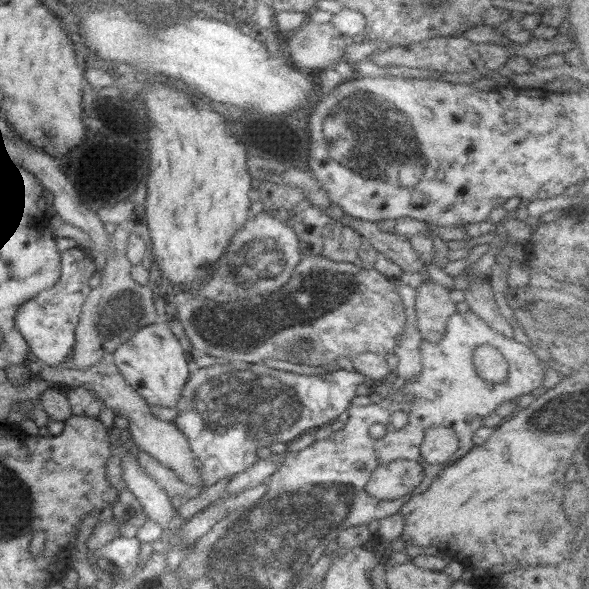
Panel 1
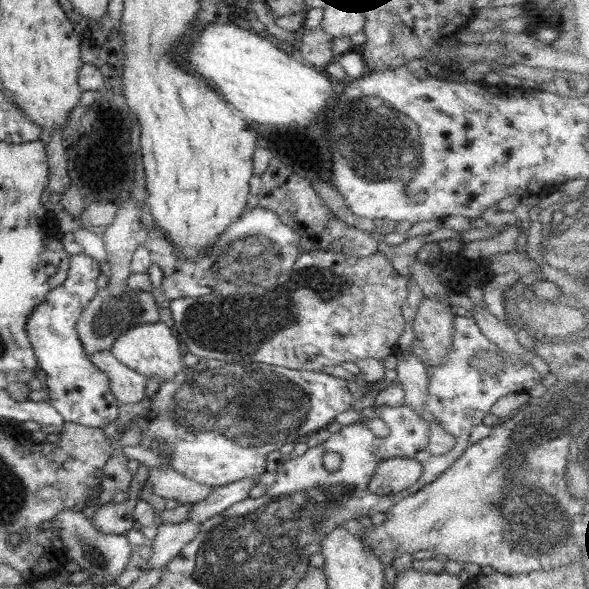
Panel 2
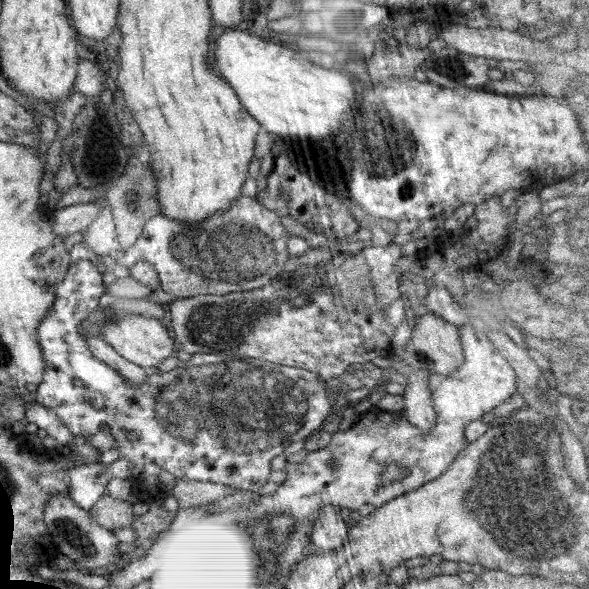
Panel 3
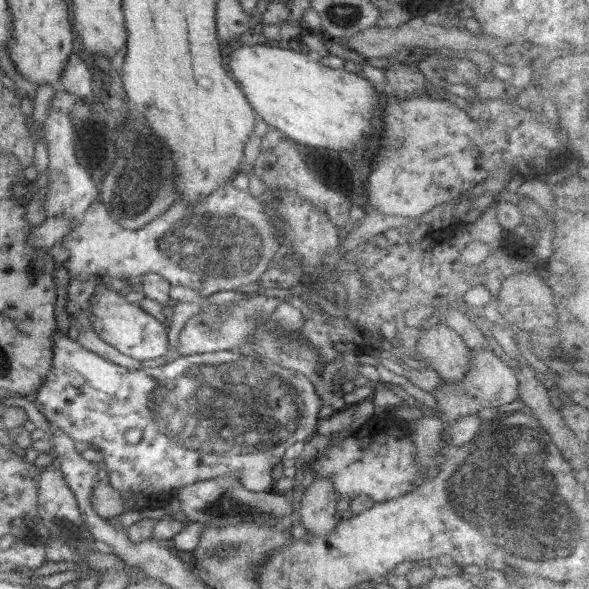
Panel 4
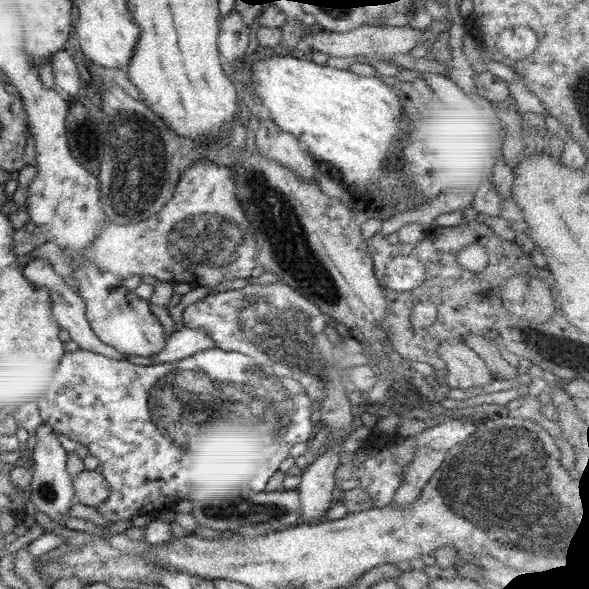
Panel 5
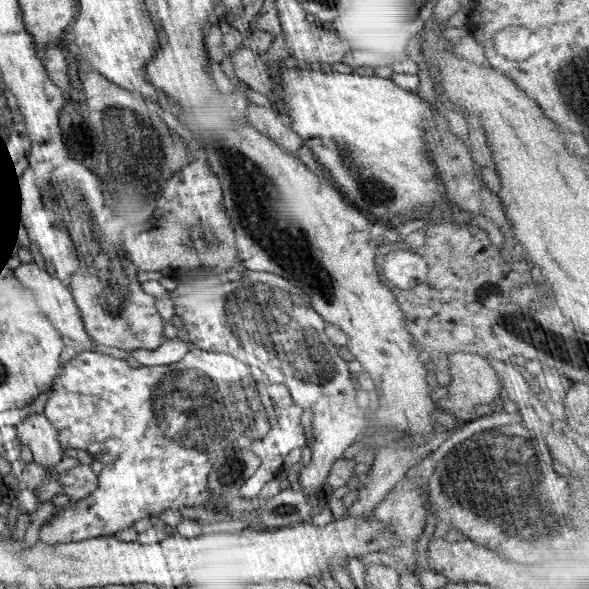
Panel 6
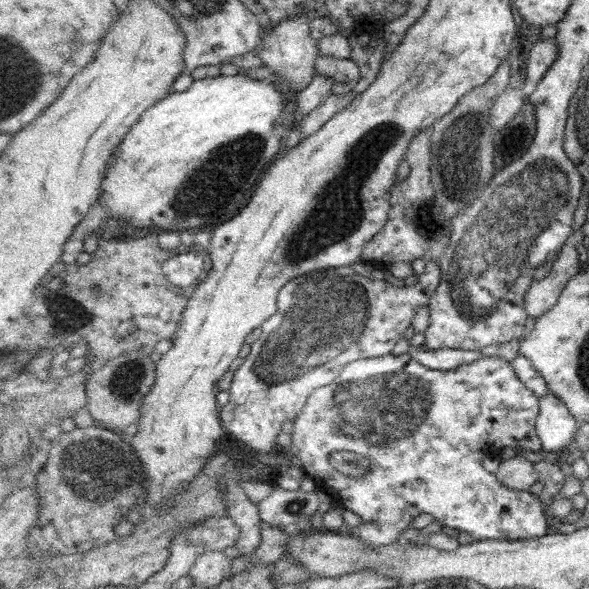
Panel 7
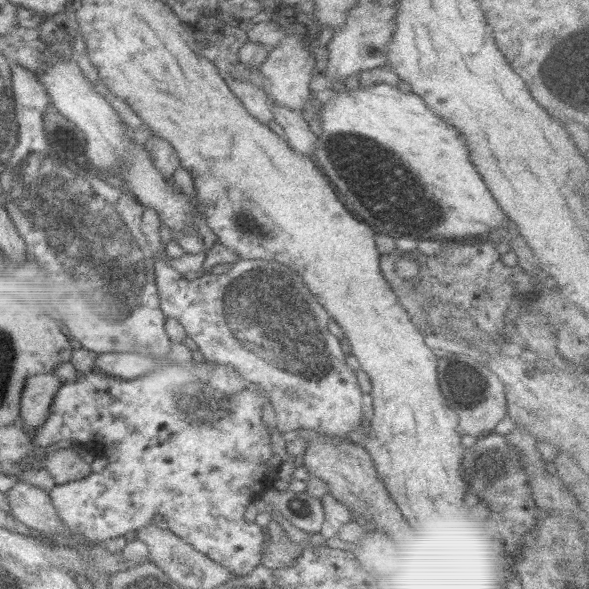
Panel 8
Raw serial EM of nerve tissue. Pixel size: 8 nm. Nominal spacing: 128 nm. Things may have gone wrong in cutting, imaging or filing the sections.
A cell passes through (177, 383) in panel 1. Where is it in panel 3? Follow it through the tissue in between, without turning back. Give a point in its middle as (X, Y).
(144, 341)

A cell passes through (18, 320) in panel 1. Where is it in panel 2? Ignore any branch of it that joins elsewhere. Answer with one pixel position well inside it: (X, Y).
(78, 389)

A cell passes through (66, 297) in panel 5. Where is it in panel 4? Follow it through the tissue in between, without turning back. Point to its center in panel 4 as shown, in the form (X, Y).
(88, 338)

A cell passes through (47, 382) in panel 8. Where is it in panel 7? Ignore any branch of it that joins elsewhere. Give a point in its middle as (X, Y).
(555, 427)

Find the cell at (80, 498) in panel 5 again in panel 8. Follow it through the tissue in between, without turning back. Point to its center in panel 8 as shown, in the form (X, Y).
(66, 466)

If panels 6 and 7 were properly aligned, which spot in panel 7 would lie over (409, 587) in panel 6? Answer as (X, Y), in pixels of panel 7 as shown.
(179, 587)

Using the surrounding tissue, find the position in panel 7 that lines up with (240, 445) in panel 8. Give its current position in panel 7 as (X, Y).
(348, 445)

